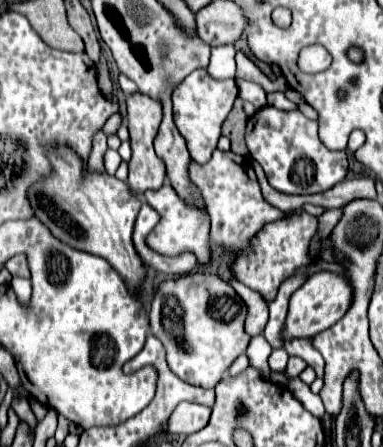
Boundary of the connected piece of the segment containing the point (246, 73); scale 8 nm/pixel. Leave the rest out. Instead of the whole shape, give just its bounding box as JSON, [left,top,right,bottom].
[237,52,273,92]

